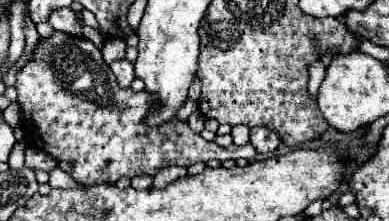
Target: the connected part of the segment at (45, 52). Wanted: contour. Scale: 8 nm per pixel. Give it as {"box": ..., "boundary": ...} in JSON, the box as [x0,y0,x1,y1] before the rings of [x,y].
{"box":[16,33,256,187],"boundary":[[[54,33],[50,39],[40,39],[38,45],[42,45],[42,57],[38,57],[38,47],[32,53],[32,59],[28,65],[18,73],[16,79],[16,91],[18,91],[18,105],[24,113],[26,125],[24,125],[24,137],[32,147],[42,149],[44,153],[52,155],[58,161],[58,167],[66,171],[70,177],[74,177],[78,183],[86,187],[94,187],[100,183],[114,185],[120,177],[136,177],[136,175],[148,175],[154,177],[160,169],[170,165],[190,167],[198,161],[206,163],[210,159],[226,161],[226,159],[238,159],[244,157],[252,161],[256,157],[254,149],[250,145],[238,147],[218,147],[214,141],[202,139],[198,133],[194,133],[186,121],[180,121],[176,115],[162,125],[148,127],[144,121],[148,113],[158,103],[148,91],[132,91],[132,89],[120,89],[116,83],[114,73],[104,63],[102,53],[94,47],[92,41],[82,37],[66,37],[66,33]]]}

